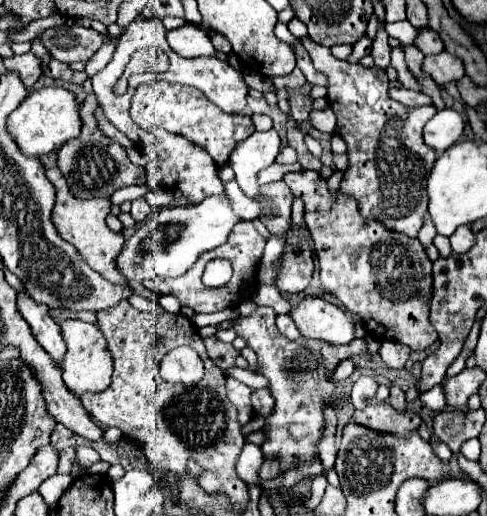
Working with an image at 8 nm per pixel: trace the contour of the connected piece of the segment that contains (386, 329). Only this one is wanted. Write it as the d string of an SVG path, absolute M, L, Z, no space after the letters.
M315 171L285 173L283 181L295 197L305 201L305 221L317 247L325 289L337 295L353 315L361 317L373 337L399 341L411 351L431 347L437 341L437 331L429 321L433 277L431 261L419 239L393 233L379 221L363 219L357 203L341 191L333 201L327 183L321 183Z

